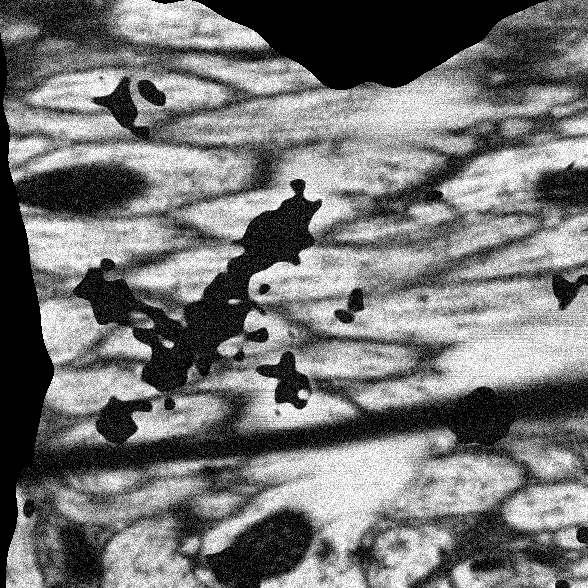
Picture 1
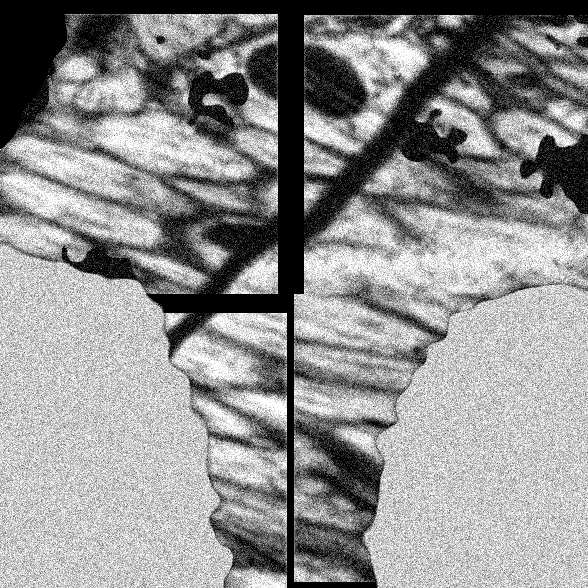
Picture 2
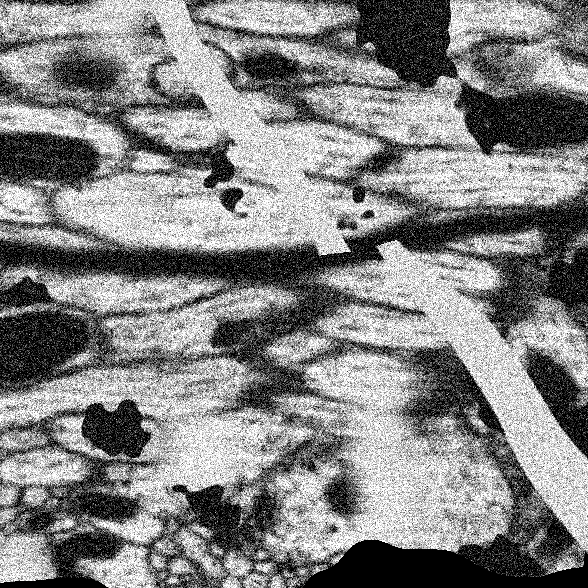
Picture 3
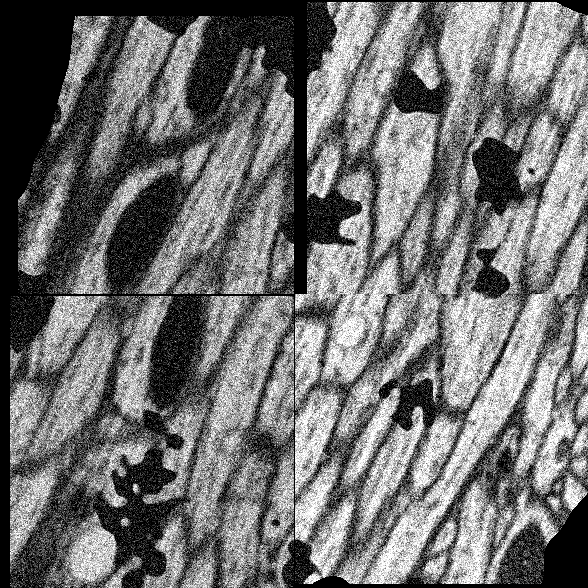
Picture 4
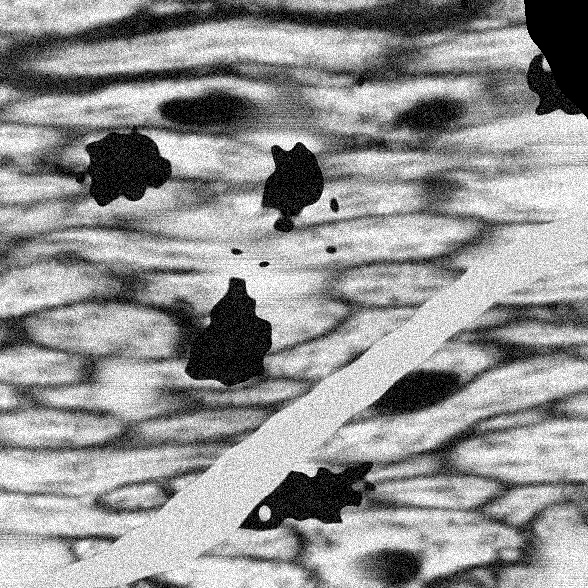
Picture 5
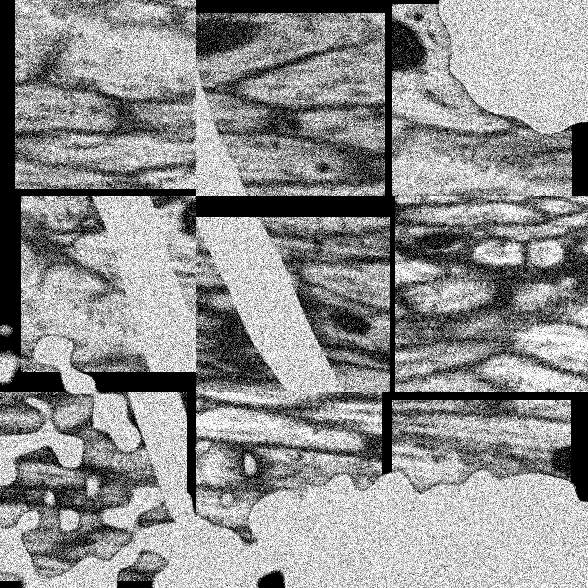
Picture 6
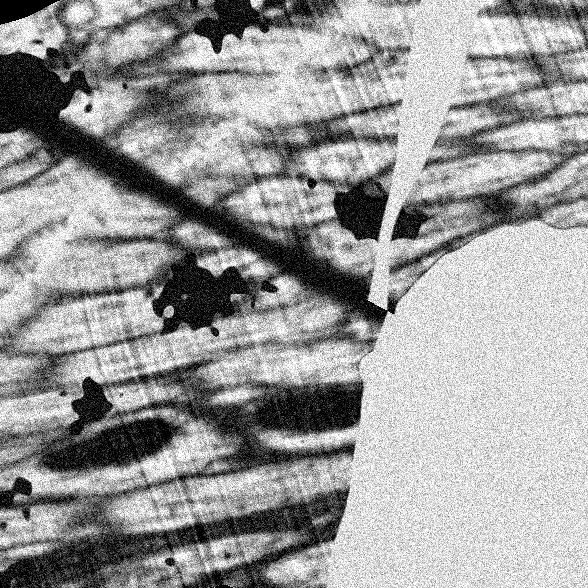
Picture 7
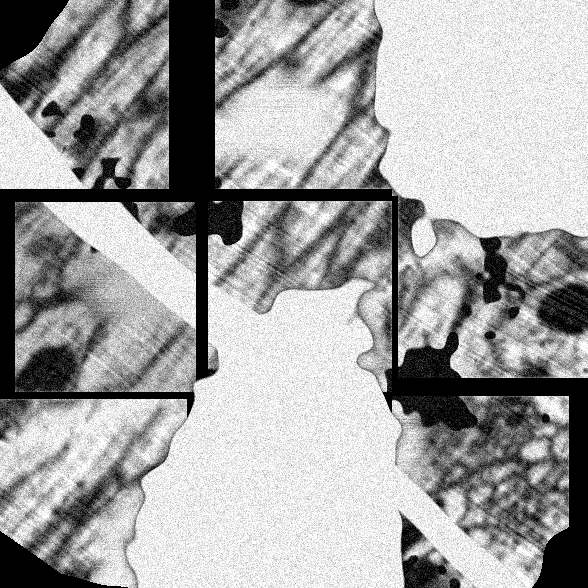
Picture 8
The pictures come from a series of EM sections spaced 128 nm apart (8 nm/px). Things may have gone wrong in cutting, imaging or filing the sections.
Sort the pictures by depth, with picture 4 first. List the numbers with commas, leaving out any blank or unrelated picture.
4, 7, 5, 6, 2, 1, 8, 3

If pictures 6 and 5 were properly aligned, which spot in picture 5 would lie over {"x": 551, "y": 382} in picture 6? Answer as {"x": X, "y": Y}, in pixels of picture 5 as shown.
{"x": 0, "y": 433}

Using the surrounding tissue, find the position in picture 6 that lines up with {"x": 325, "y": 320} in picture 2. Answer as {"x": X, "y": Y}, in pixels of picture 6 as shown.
{"x": 311, "y": 162}

